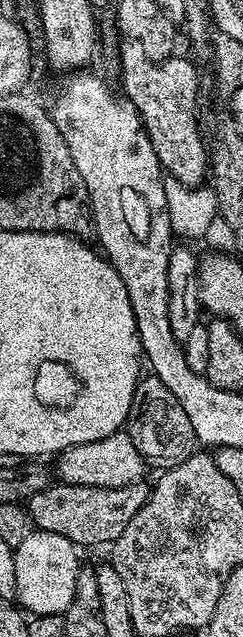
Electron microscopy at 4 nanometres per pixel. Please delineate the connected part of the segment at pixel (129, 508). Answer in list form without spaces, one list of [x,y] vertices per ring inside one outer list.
[[[143,480],[135,481],[132,485],[122,485],[107,489],[106,487],[86,487],[85,485],[65,485],[63,483],[53,483],[48,488],[35,493],[26,502],[26,512],[31,524],[37,530],[54,535],[62,535],[70,539],[77,547],[83,545],[104,545],[113,543],[118,539],[123,528],[130,523],[130,519],[137,515],[138,509],[147,501],[149,486]]]

